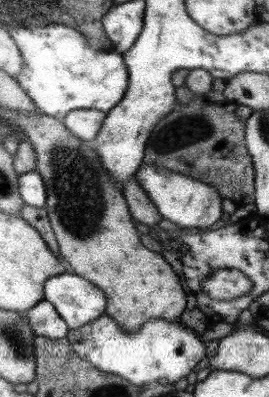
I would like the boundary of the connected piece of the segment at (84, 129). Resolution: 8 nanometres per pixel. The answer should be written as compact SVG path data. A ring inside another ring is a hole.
M70 110L61 120L65 128L79 140L91 142L99 132L106 113L99 110Z

